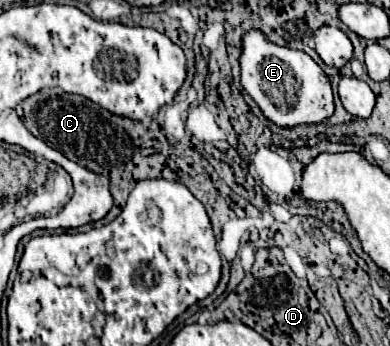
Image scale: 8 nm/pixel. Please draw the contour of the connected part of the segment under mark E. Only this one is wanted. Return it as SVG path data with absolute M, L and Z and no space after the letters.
M247 31L243 37L241 85L277 127L317 125L335 113L333 89L325 71L307 53L277 47L259 31Z

